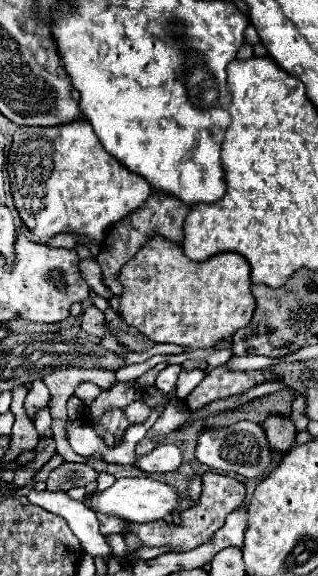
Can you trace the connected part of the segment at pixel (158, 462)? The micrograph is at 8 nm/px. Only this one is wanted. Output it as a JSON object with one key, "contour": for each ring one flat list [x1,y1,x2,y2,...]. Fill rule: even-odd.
{"contour":[[173,444,157,446,151,454,139,458,137,466,145,472,175,472,181,466,181,450]]}

